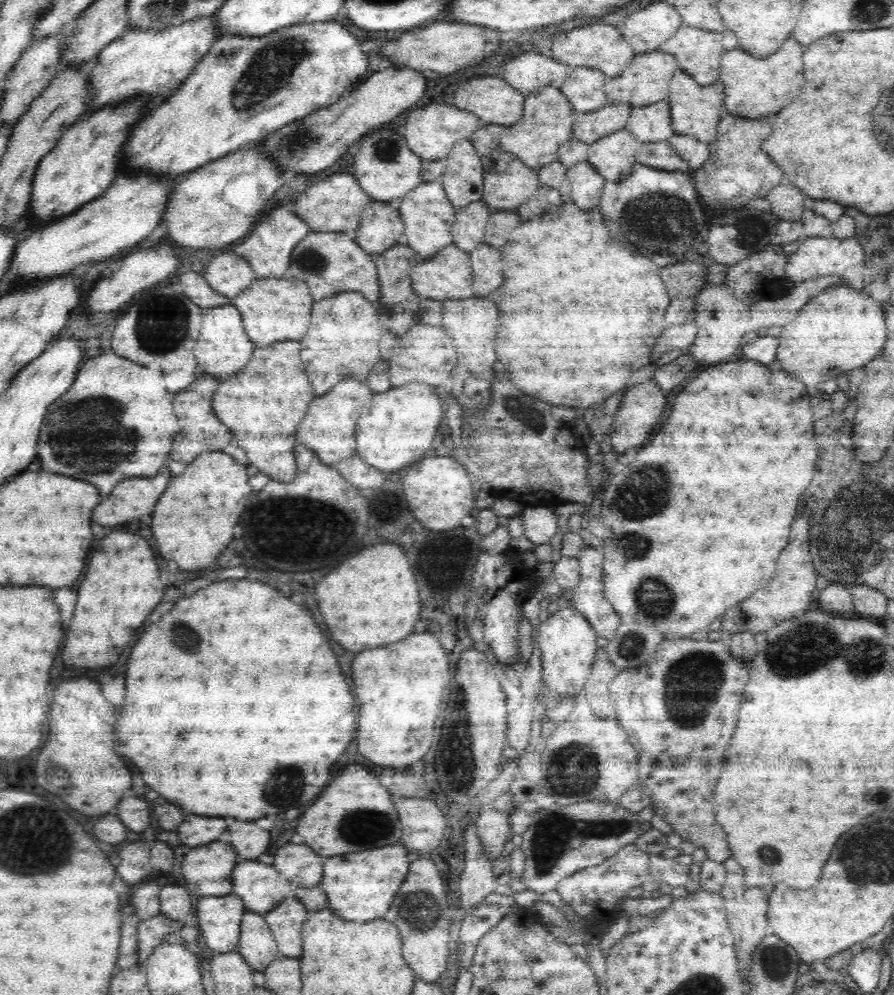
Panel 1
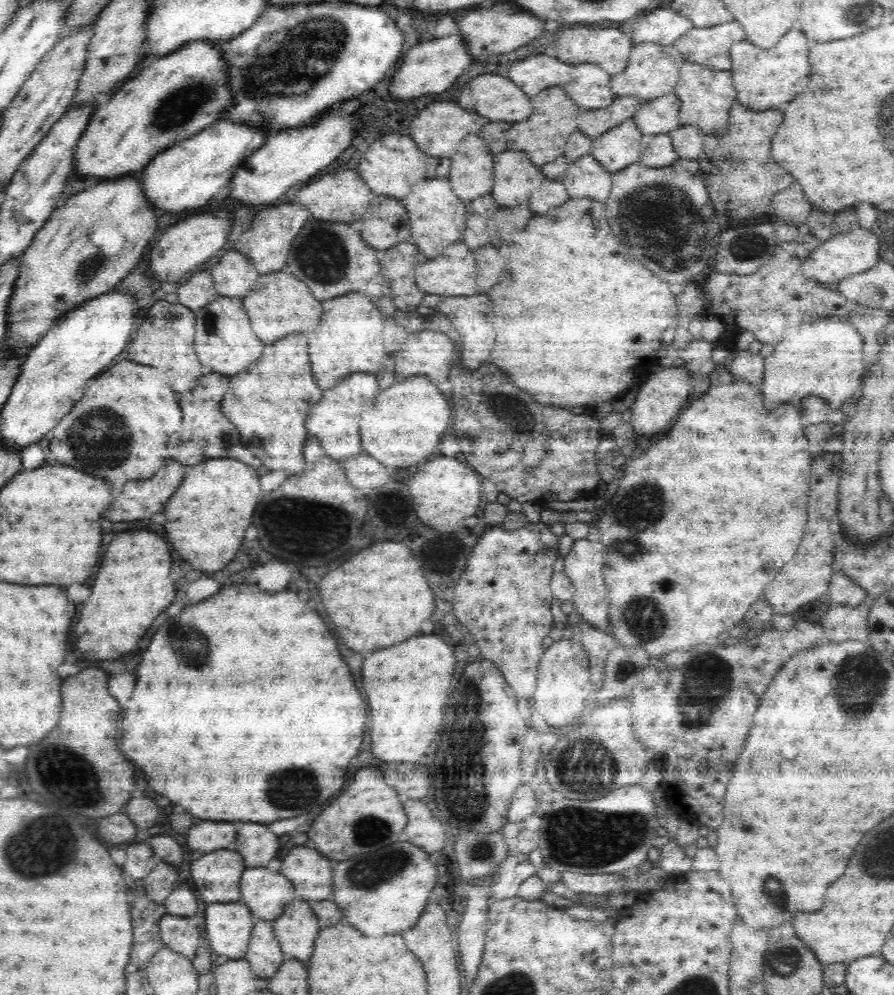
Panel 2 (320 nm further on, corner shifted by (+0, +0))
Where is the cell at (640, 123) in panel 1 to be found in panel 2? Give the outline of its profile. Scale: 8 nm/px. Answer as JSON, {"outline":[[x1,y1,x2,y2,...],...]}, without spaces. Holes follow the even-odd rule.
{"outline":[[672,92,644,102,633,120,644,135,669,133,681,126,679,121,681,102]]}

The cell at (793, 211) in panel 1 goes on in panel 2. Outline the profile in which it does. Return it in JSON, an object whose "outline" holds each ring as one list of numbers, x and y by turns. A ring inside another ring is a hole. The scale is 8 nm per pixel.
{"outline":[[796,182,781,193,777,193,771,201,776,220,797,225,806,222,809,212,813,210,812,205,806,200,801,184]]}

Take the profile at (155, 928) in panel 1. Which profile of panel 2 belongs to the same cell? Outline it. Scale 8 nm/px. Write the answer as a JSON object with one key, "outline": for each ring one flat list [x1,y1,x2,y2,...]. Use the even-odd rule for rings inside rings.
{"outline":[[166,914,160,918,159,927,164,946,194,960,200,948,200,930,188,917]]}

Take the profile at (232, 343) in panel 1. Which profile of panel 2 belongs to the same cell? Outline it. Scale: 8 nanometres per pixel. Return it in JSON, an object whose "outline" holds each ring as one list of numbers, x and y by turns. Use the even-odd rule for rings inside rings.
{"outline":[[216,297,216,300,209,302,206,306,194,309,196,318,196,354,204,366,210,366,212,372,218,374,238,374,246,372,248,366,262,356,264,344,258,340,258,336,250,328,250,320,246,316,246,310,242,308,243,299,238,297]]}

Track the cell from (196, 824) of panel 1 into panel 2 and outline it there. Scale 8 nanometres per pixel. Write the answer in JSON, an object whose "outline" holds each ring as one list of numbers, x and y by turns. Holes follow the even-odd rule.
{"outline":[[200,822,188,832,188,846,200,852,214,852,228,848,236,840,236,828,228,822]]}

